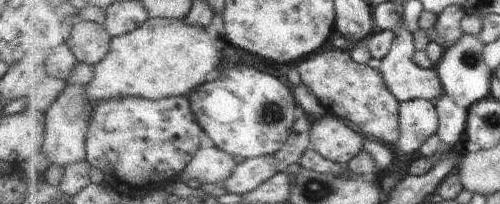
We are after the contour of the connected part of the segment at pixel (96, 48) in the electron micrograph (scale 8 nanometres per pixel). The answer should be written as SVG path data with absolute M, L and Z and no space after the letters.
M79 19L68 26L66 35L78 62L94 66L109 54L112 36L104 24Z

